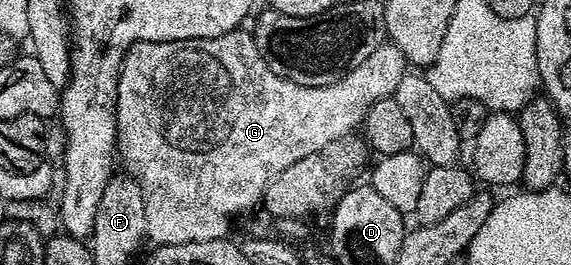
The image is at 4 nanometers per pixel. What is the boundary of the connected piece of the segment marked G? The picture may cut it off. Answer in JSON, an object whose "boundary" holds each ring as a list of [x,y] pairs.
{"boundary":[[[237,28],[228,34],[213,38],[191,38],[190,40],[174,40],[173,42],[136,42],[128,49],[120,65],[118,88],[116,89],[116,140],[118,154],[128,167],[127,173],[140,183],[145,200],[145,235],[147,241],[156,246],[173,246],[174,244],[190,244],[202,240],[223,238],[232,226],[232,217],[235,214],[244,214],[255,206],[261,205],[264,189],[290,164],[298,164],[310,152],[318,152],[330,140],[341,138],[343,134],[351,134],[361,125],[368,110],[383,98],[393,97],[399,81],[406,73],[404,53],[398,47],[385,44],[374,48],[358,68],[346,72],[342,80],[334,80],[334,84],[325,86],[303,86],[294,84],[294,80],[286,80],[278,76],[278,72],[270,72],[270,68],[262,60],[258,48],[254,44],[251,33],[247,29]]]}

